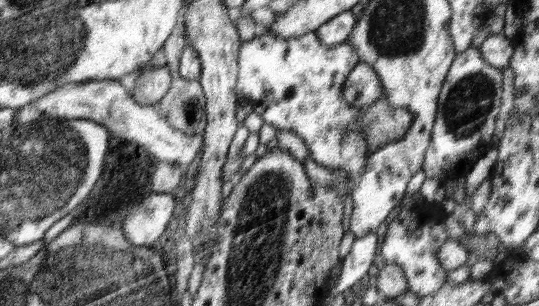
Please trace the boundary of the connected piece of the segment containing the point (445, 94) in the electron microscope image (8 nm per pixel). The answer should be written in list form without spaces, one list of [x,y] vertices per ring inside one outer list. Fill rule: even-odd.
[[[472,46],[456,54],[439,92],[432,142],[422,167],[425,178],[438,178],[443,184],[456,181],[471,171],[472,164],[488,148],[492,149],[492,132],[502,96],[502,71],[488,66],[481,51]]]

